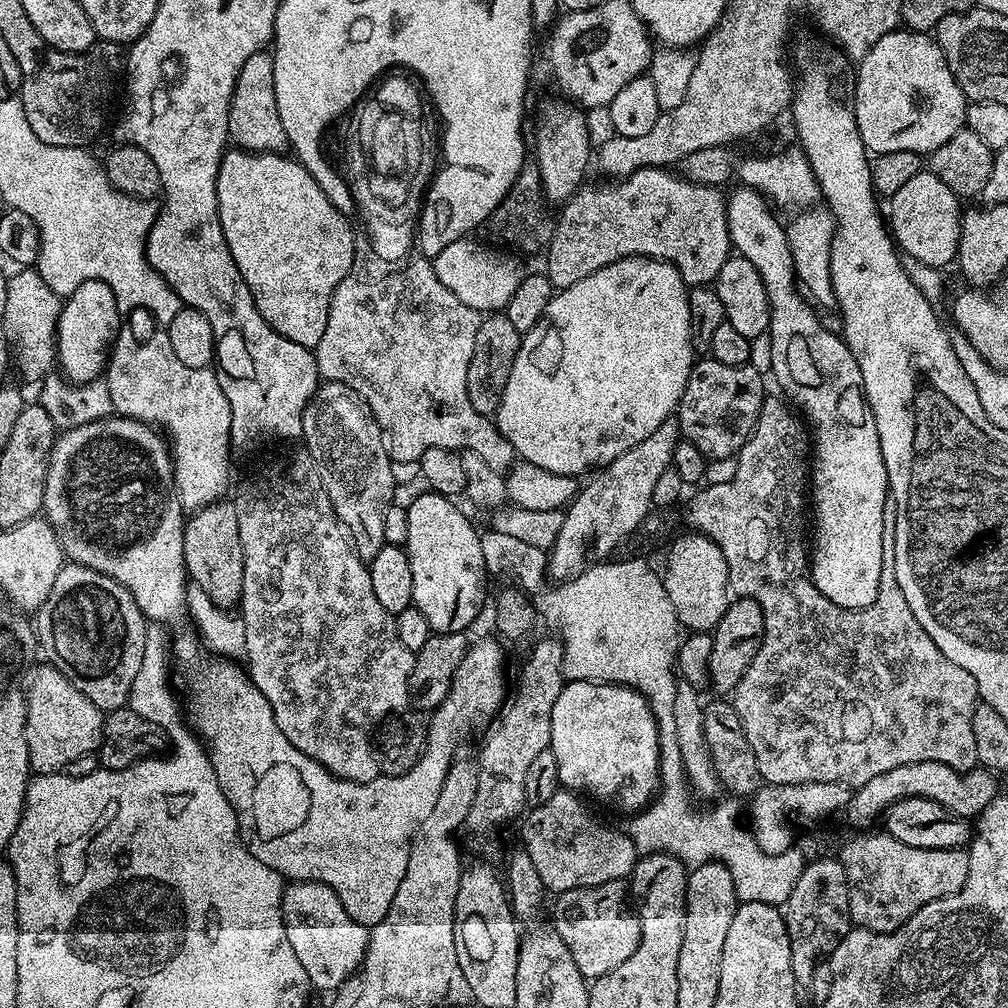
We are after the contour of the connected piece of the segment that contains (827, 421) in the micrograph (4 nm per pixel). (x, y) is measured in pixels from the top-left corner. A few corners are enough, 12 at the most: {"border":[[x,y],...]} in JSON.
{"border":[[727,197],[762,274],[770,376],[803,413],[812,581],[868,608],[890,489],[862,370],[798,291],[788,234]]}

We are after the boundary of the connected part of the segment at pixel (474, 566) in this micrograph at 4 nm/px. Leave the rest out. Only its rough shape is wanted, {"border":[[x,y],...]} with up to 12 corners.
{"border":[[455,499],[407,505],[412,603],[433,633],[484,604],[481,533]]}

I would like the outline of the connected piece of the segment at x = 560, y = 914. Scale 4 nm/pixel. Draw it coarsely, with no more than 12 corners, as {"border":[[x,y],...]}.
{"border":[[625,881],[566,890],[551,923],[591,982],[638,950]]}

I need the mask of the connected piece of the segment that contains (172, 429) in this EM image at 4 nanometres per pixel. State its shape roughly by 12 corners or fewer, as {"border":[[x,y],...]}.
{"border":[[167,331],[117,335],[117,416],[164,424],[185,513],[227,493],[230,402]]}

